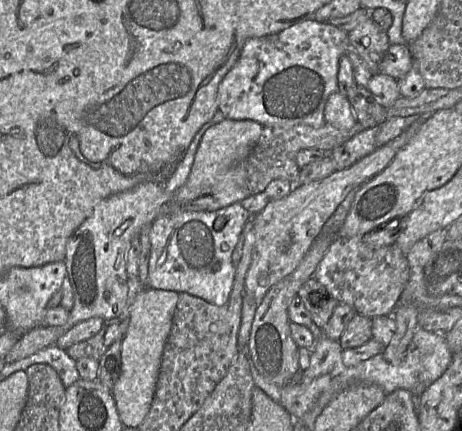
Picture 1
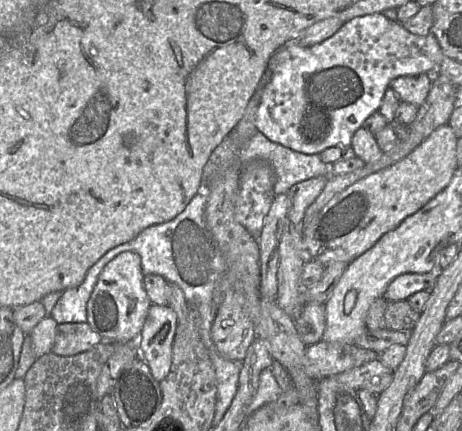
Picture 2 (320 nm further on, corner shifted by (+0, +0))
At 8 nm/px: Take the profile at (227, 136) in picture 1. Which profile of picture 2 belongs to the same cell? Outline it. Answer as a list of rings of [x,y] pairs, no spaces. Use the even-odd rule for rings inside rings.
[[[133,251],[115,256],[101,271],[87,301],[87,323],[103,340],[135,342],[142,331],[152,305],[144,288],[141,257]]]

